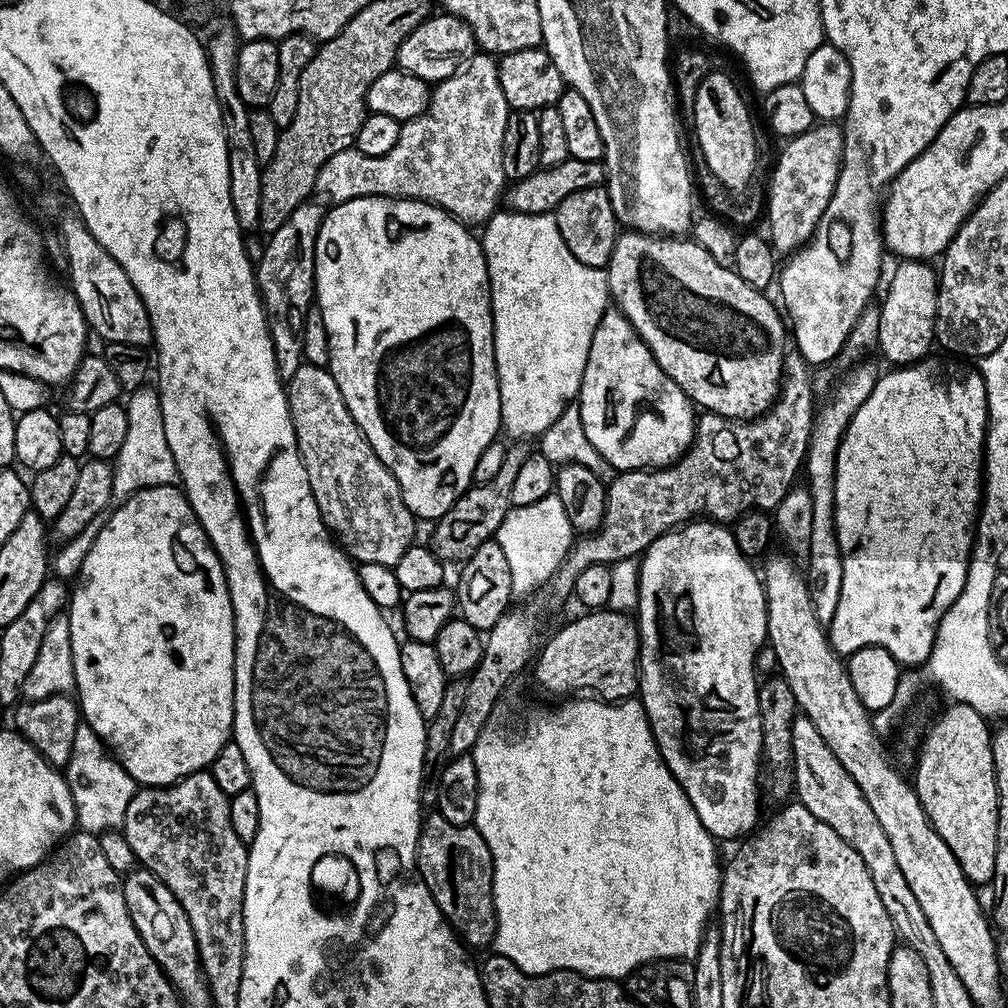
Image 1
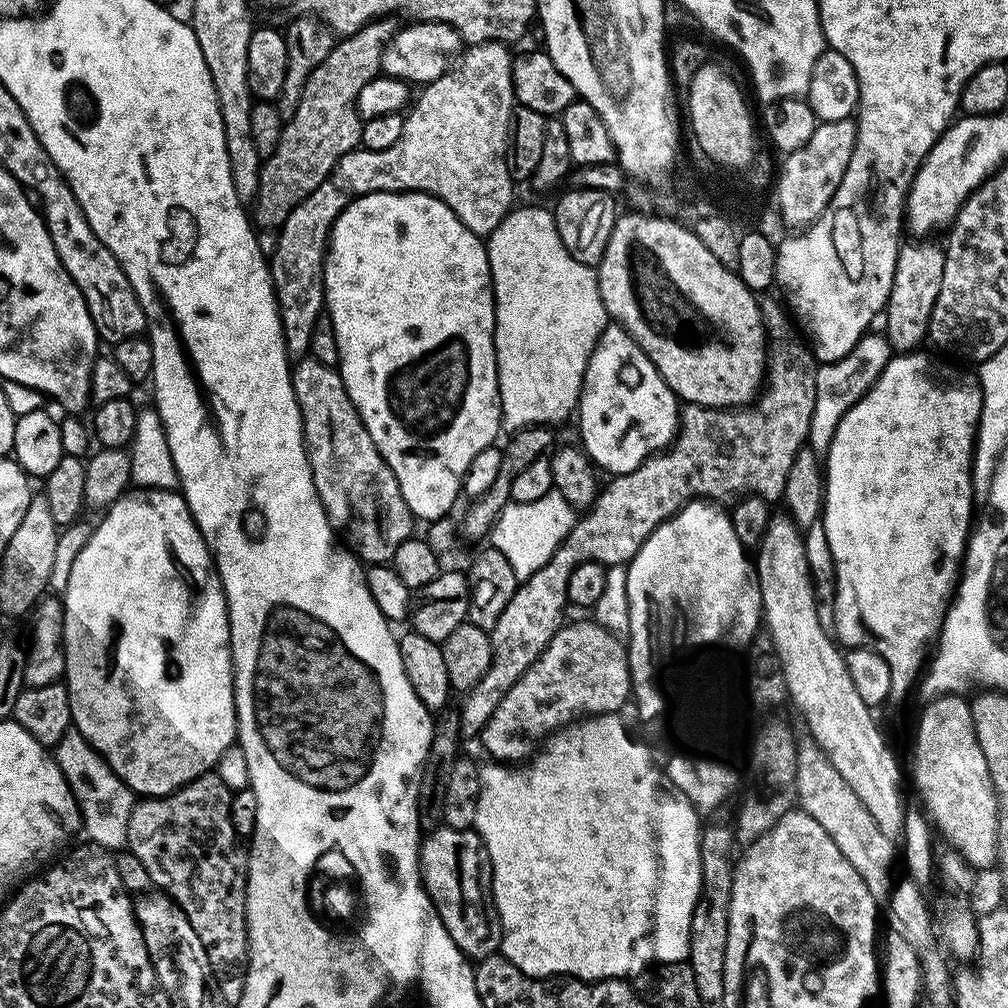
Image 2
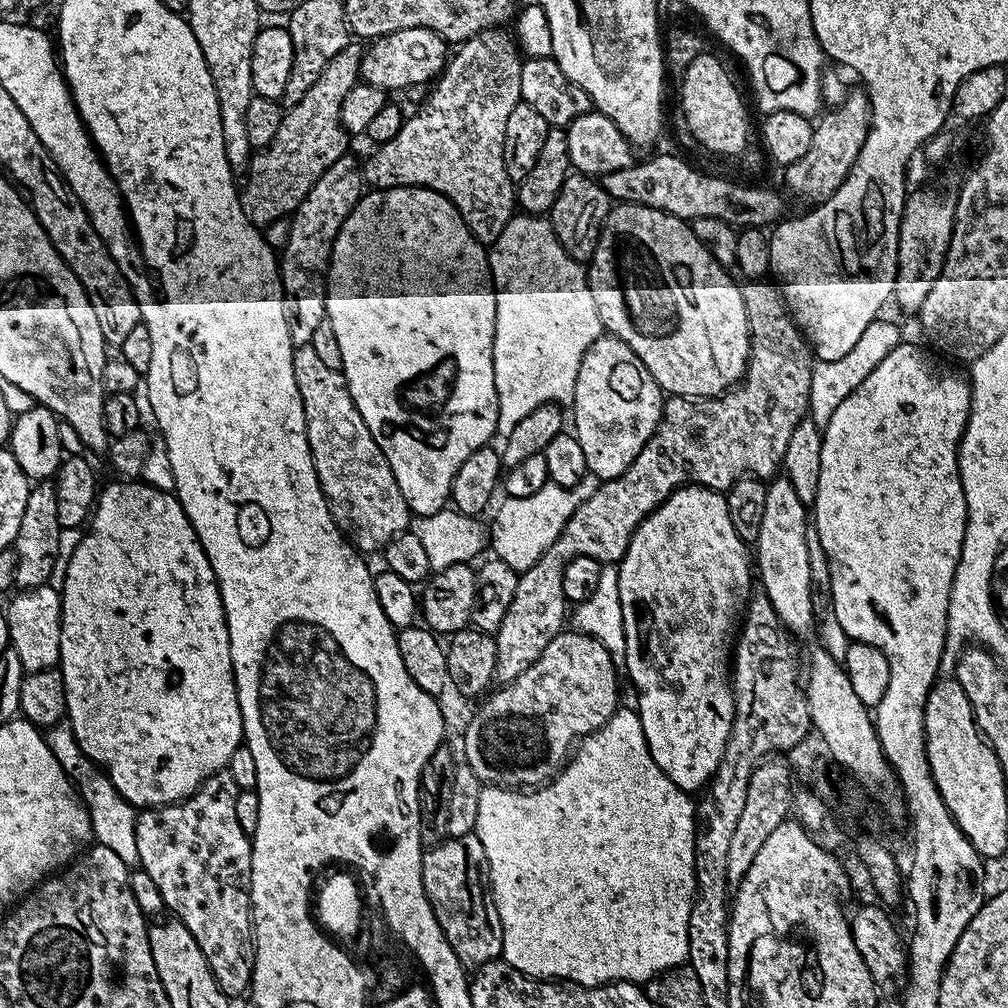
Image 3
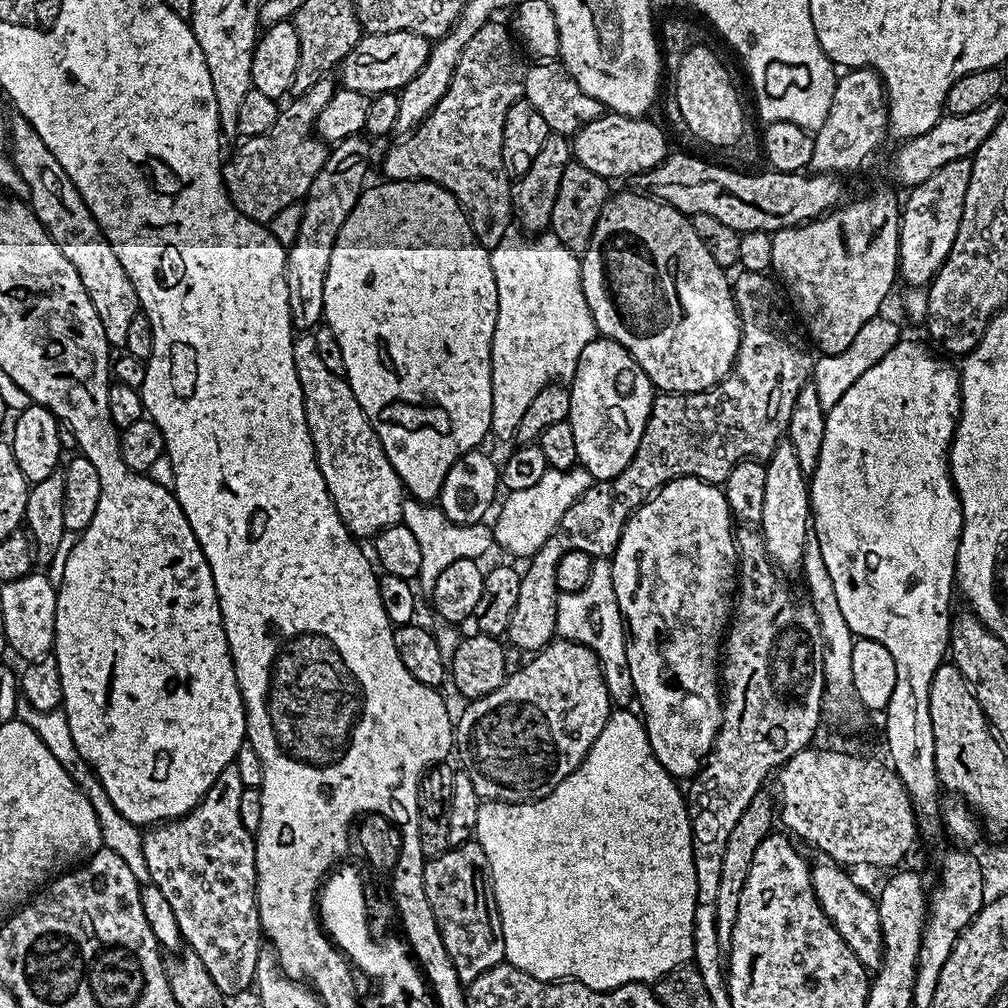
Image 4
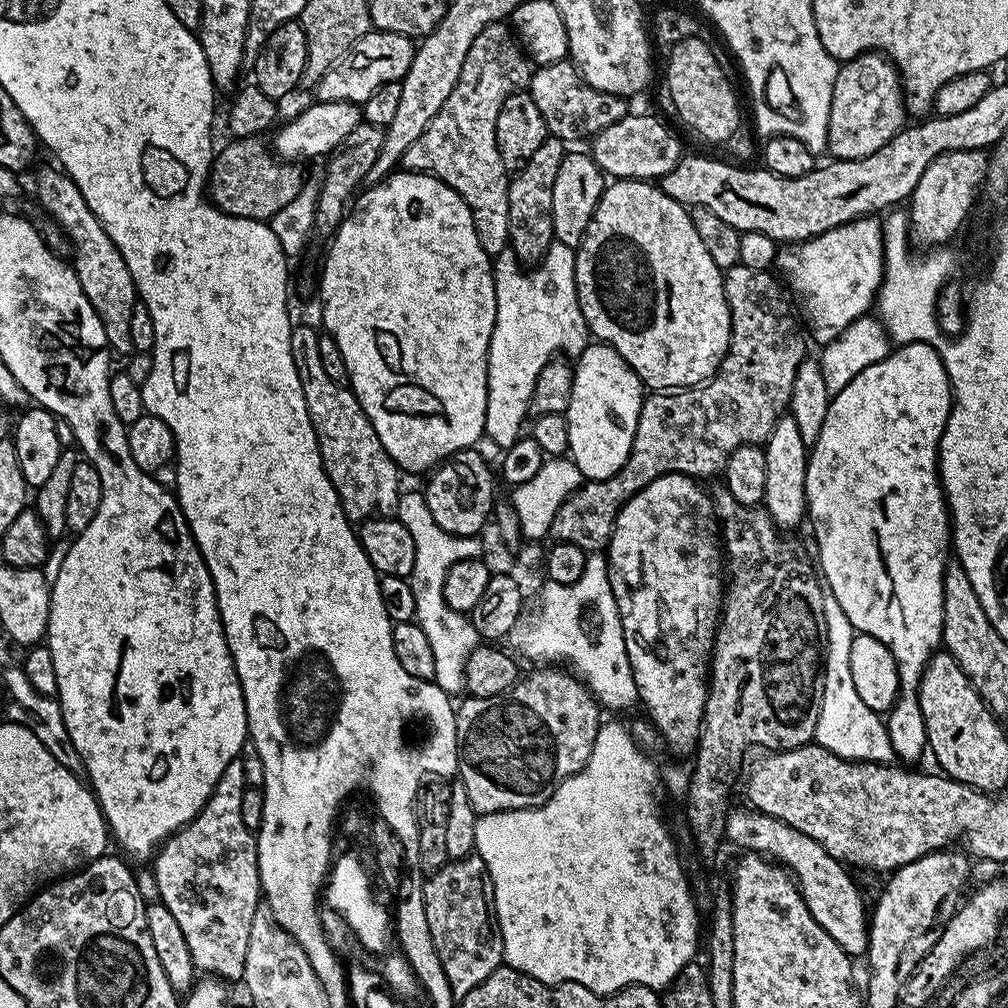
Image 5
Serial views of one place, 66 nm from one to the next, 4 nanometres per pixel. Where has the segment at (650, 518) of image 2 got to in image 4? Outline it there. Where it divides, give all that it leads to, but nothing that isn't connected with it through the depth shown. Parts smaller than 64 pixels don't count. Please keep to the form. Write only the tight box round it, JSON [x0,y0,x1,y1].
[506,271,814,654]

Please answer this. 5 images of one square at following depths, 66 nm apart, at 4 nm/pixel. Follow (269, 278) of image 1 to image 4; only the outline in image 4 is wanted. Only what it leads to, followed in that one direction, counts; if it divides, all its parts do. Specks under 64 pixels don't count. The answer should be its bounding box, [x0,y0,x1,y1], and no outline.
[284,134,369,330]

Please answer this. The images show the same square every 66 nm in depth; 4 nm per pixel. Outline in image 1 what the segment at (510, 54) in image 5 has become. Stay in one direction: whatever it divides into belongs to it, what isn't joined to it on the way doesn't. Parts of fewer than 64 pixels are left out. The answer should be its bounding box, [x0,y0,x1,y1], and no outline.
[317,54,509,226]

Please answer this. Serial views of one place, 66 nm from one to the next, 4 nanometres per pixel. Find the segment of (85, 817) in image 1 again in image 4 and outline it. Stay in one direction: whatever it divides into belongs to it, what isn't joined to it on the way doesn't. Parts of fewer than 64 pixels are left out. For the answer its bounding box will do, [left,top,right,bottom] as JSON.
[15,699,152,886]

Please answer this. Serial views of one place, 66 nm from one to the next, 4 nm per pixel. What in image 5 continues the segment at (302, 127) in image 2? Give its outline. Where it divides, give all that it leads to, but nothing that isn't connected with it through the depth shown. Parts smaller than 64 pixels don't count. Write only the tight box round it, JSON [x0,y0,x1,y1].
[207,136,306,221]

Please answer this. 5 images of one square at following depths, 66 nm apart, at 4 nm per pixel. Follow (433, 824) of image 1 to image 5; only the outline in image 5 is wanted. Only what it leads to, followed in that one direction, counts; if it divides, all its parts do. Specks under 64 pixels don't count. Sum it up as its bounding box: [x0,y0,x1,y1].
[423,854,505,998]

